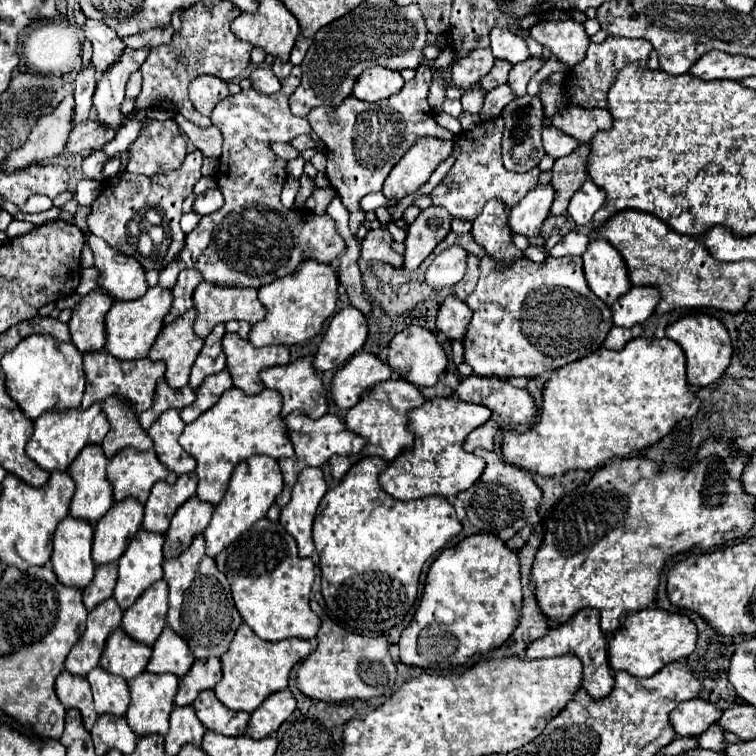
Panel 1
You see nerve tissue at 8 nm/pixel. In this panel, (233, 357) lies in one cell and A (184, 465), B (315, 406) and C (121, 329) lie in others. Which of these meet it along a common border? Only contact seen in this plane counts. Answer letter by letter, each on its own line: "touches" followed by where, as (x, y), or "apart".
A: apart
B: touches (268, 367)
C: apart

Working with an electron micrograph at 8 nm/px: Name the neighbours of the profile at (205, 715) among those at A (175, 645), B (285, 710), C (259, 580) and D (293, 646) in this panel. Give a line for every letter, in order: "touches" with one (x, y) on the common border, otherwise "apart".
A: apart
B: touches (248, 722)
C: apart
D: touches (226, 705)

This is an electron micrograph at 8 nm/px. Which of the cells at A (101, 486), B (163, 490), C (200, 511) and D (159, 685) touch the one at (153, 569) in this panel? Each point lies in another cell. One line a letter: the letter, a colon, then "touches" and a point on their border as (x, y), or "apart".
A: apart
B: touches (152, 531)
C: touches (162, 548)
D: apart

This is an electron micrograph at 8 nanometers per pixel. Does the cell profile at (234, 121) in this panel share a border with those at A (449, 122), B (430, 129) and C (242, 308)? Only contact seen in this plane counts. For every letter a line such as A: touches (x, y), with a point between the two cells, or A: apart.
A: apart
B: touches (309, 124)
C: touches (229, 285)

